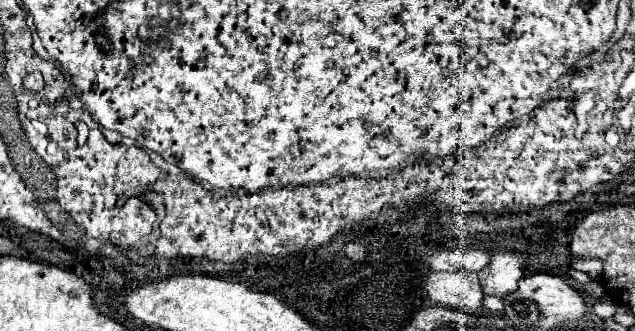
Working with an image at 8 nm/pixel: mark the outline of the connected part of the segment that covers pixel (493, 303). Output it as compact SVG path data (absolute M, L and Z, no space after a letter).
M486 295L486 297L484 297L484 307L486 307L486 311L492 313L492 315L502 315L502 313L504 313L504 303L502 303L502 299L498 299L498 297Z

